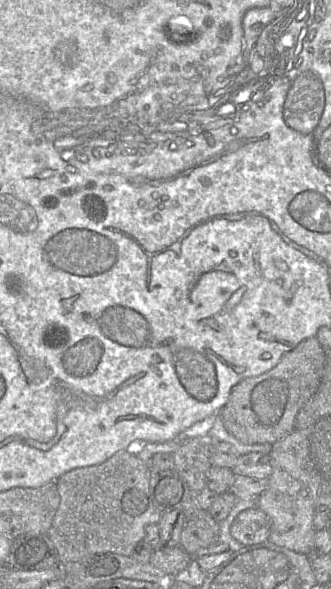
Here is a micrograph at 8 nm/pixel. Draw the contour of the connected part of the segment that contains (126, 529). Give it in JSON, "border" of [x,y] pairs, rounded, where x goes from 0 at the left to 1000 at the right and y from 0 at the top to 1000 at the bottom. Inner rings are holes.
{"border":[[[384,764],[344,771],[302,788],[218,796],[166,818],[181,854],[145,900],[145,912],[187,956],[224,956],[257,944],[305,937],[396,944],[417,922],[435,917],[441,893],[483,885],[489,871],[471,862],[453,840],[450,789]]]}

